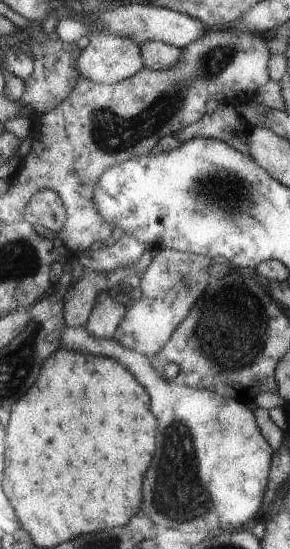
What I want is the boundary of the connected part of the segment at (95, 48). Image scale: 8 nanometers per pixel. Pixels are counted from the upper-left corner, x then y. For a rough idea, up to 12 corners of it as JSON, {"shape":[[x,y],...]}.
{"shape":[[90,35],[76,61],[80,76],[105,84],[144,67],[128,37]]}

